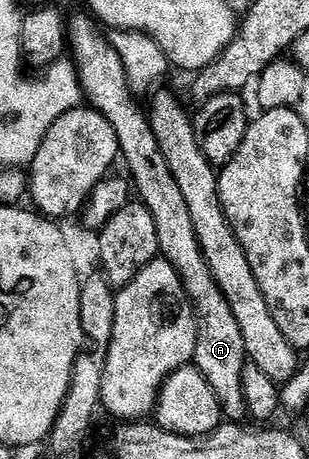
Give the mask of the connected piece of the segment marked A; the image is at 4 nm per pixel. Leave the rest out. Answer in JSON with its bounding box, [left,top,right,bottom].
[68,18,248,411]

